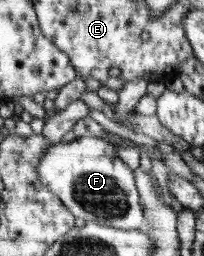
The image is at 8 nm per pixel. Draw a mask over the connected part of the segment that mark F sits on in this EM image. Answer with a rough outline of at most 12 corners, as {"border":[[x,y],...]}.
{"border":[[113,143],[49,146],[37,175],[74,216],[145,226],[135,171]]}

